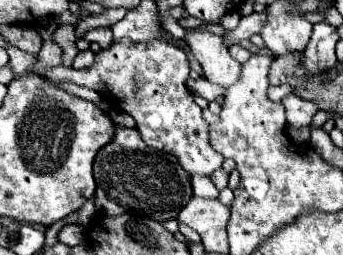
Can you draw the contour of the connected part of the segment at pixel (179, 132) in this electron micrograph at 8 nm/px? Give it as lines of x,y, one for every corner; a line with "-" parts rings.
126,40
114,42
108,50
100,50
96,54
96,62
88,70
64,66
46,68
46,78
70,80
116,102
136,120
136,128
144,142
150,148
174,154
190,176
210,176
222,166
224,158
208,144
208,124
202,118
202,108
198,108
194,96
190,98
190,90
186,88
188,74
190,66
186,54
180,48
160,40
148,40
144,44
132,44

